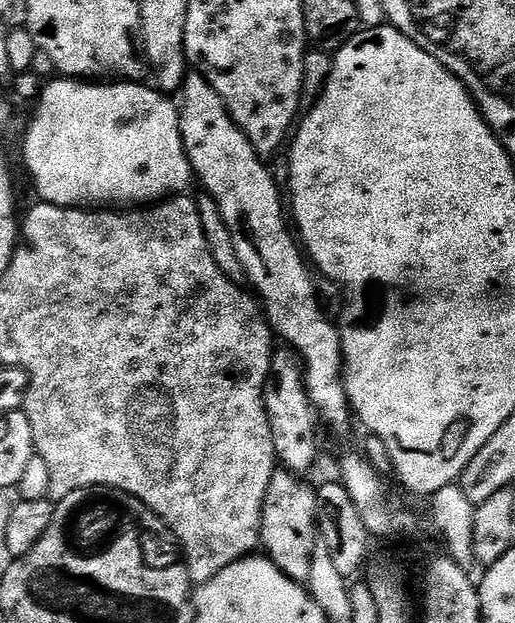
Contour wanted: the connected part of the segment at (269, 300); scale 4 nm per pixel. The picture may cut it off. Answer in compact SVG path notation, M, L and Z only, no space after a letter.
M196 71L187 72L186 81L180 90L181 97L180 127L193 176L197 184L199 181L206 188L203 189L205 196L211 197L216 207L220 207L220 215L224 215L224 223L228 223L228 231L232 231L232 239L236 243L236 255L240 255L240 263L246 269L249 284L251 286L254 284L253 292L260 298L260 304L267 321L270 322L271 330L279 338L282 336L286 340L283 342L294 351L299 362L304 366L306 393L310 397L310 403L314 406L317 416L325 424L327 421L336 432L342 433L346 429L346 424L352 421L350 400L346 397L344 384L342 334L339 333L337 324L326 315L318 302L315 274L299 242L293 239L286 230L286 222L281 215L280 187L274 182L273 175L266 170L267 162L259 157L250 140L238 129L238 124L230 118L230 113L224 107L220 95L216 95L214 88Z

